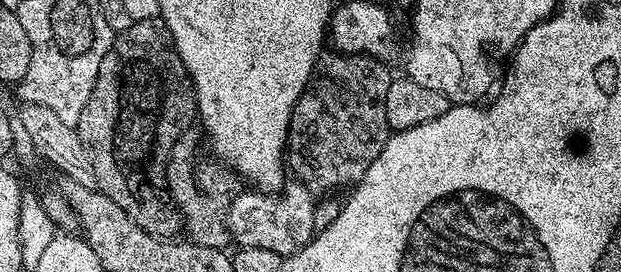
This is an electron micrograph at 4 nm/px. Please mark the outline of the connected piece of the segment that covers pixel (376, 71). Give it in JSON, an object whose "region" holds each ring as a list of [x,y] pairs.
{"region":[[[328,54],[320,55],[319,63],[307,80],[297,106],[293,106],[291,126],[287,130],[285,160],[295,171],[294,179],[316,197],[338,193],[338,188],[350,189],[373,166],[377,154],[387,144],[389,129],[385,118],[385,94],[393,79],[390,72],[375,54]]]}

